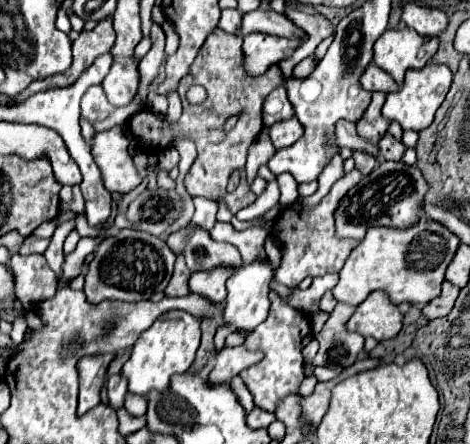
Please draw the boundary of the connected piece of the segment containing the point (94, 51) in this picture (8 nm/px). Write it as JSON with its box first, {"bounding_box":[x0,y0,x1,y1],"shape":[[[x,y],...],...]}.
{"bounding_box":[16,19,116,101],"shape":[[[102,19],[92,31],[82,31],[80,37],[72,43],[72,65],[58,75],[50,75],[42,81],[34,81],[22,95],[16,97],[16,101],[24,101],[24,97],[30,97],[32,93],[40,93],[42,89],[50,87],[66,87],[72,85],[84,69],[88,69],[90,63],[102,53],[108,53],[116,41],[116,33],[112,29],[112,19]]]}

